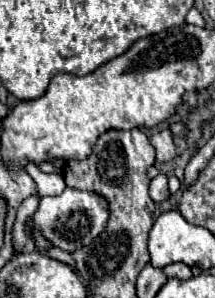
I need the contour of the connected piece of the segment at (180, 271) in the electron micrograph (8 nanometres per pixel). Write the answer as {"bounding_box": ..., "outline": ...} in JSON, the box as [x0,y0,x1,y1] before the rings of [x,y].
{"bounding_box":[163,263,193,279],"outline":[[[183,263],[167,265],[167,267],[163,269],[163,273],[165,273],[167,277],[177,277],[177,279],[191,279],[191,277],[193,277],[193,275],[191,275],[191,269],[189,269],[187,265],[183,265]]]}

